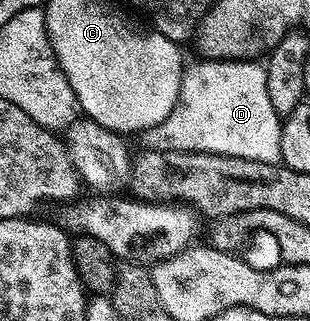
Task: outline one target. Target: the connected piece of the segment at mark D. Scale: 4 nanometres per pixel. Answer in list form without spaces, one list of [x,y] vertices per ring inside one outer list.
[[[203,60],[197,62],[192,66],[189,64],[183,70],[180,93],[178,94],[176,105],[173,106],[172,113],[160,125],[150,126],[148,130],[139,134],[138,139],[142,143],[141,148],[147,151],[160,152],[208,152],[210,155],[244,157],[246,160],[258,160],[265,163],[281,162],[282,117],[272,109],[272,101],[268,96],[265,66],[255,60]]]

